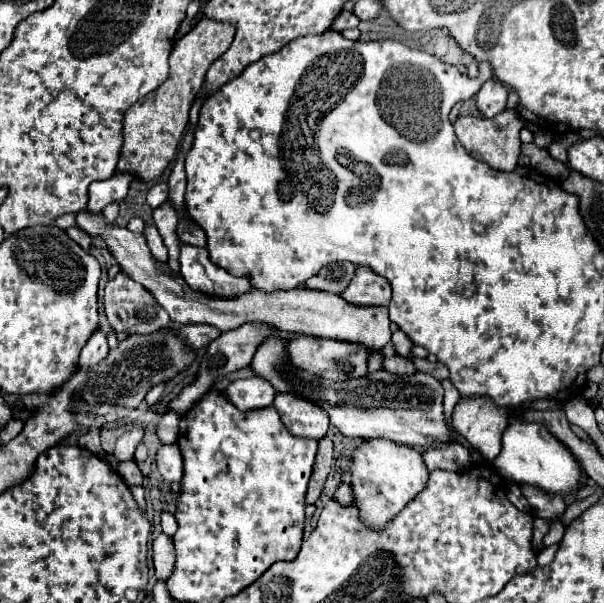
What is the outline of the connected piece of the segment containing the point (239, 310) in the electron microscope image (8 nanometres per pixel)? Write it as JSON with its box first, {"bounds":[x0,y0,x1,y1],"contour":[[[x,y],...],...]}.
{"bounds":[77,210,391,350],"contour":[[[87,210],[77,214],[77,226],[85,230],[89,236],[103,238],[107,248],[117,258],[121,270],[127,276],[131,276],[135,282],[145,286],[155,296],[155,300],[165,308],[165,312],[171,316],[173,322],[179,322],[179,324],[203,322],[219,328],[221,332],[233,330],[245,322],[265,322],[283,332],[299,332],[299,334],[317,336],[317,338],[355,342],[365,346],[367,350],[381,350],[391,340],[389,314],[385,306],[355,306],[341,300],[341,296],[337,294],[309,290],[307,286],[299,286],[293,290],[275,290],[275,292],[249,290],[247,294],[231,300],[213,298],[203,292],[191,290],[181,276],[173,274],[169,264],[155,260],[149,252],[147,238],[143,232],[135,234],[135,232],[129,232],[127,228],[113,228],[111,224],[103,222],[101,214],[93,216]]]}

